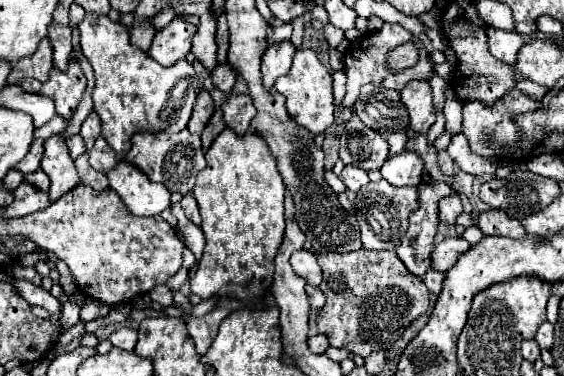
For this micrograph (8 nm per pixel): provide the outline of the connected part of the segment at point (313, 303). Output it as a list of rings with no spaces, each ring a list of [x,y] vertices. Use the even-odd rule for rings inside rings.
[[[306,285],[306,293],[308,293],[310,307],[312,307],[312,323],[314,323],[314,317],[326,305],[326,297],[324,297],[324,293],[318,287],[312,287],[312,285]]]

